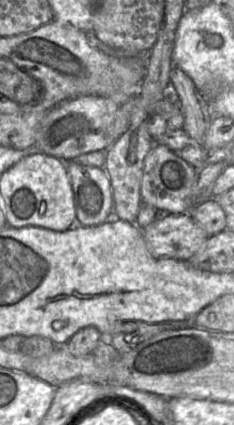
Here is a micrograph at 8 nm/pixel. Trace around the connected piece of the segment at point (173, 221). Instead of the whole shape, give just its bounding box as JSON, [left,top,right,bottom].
[142,213,209,260]

